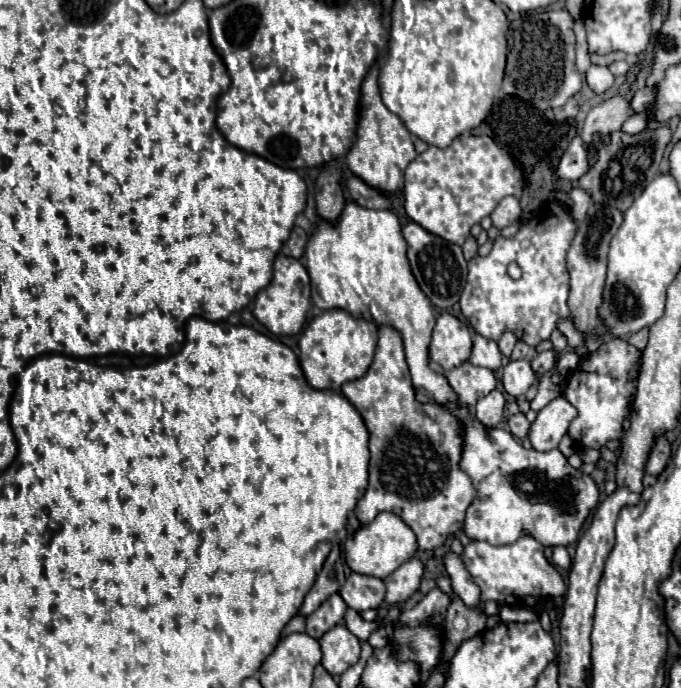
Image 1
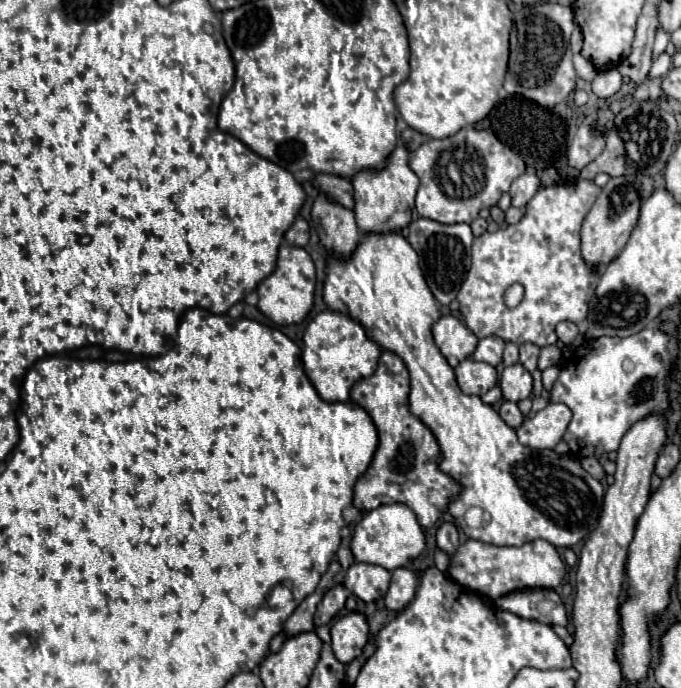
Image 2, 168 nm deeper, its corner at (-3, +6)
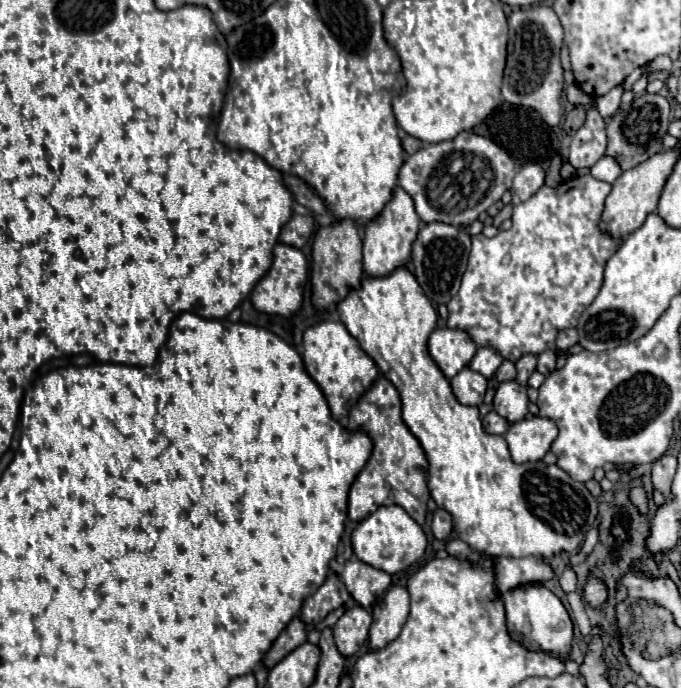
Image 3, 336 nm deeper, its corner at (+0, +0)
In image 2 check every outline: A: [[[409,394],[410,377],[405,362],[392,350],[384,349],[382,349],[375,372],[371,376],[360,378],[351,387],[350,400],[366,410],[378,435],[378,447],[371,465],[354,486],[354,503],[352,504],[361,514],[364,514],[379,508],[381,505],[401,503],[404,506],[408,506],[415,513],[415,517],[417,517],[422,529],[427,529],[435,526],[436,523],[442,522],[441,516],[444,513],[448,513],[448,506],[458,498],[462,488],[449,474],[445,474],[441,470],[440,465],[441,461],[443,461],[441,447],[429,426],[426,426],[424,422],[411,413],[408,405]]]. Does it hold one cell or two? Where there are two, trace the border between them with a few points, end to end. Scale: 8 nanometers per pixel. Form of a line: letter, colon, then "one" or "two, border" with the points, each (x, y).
A: one

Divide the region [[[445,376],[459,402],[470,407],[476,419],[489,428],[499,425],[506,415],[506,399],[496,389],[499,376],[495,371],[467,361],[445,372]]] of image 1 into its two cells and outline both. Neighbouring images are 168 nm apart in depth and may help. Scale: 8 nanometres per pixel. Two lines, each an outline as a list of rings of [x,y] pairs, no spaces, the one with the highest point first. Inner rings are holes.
[[[469,361],[445,372],[449,387],[459,396],[459,402],[473,410],[478,399],[496,389],[498,374],[489,368],[474,366]]]
[[[495,389],[488,395],[479,398],[472,410],[476,419],[489,428],[497,427],[506,415],[504,397],[500,390]]]

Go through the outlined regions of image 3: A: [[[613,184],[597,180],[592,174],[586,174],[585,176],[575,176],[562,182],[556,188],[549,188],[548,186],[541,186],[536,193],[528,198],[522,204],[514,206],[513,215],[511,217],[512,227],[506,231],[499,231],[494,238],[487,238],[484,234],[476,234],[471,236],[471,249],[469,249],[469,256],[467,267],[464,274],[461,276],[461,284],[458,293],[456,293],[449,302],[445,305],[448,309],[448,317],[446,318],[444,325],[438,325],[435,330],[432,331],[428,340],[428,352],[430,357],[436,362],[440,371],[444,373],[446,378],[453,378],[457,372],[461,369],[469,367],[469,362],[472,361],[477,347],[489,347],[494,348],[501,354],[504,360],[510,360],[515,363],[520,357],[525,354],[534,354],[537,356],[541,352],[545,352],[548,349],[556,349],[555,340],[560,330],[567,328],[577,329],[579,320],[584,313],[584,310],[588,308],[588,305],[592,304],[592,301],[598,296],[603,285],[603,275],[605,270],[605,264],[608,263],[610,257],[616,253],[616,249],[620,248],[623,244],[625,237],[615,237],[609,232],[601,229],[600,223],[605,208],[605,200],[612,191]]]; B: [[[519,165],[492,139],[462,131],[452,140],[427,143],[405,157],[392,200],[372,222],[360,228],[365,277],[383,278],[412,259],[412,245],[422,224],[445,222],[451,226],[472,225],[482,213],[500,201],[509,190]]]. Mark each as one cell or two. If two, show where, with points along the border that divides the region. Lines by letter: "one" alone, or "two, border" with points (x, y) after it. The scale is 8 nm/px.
A: two, border (443, 325), (463, 329), (477, 346)
B: two, border (398, 186), (412, 200), (413, 208), (422, 223)

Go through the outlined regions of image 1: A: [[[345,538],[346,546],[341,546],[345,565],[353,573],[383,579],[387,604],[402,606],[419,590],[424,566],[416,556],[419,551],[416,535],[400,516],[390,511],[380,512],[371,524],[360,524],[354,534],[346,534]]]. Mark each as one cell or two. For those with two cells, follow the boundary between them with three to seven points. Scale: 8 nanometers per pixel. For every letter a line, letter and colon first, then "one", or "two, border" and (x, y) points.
A: two, border (416, 556), (399, 565), (383, 579)

